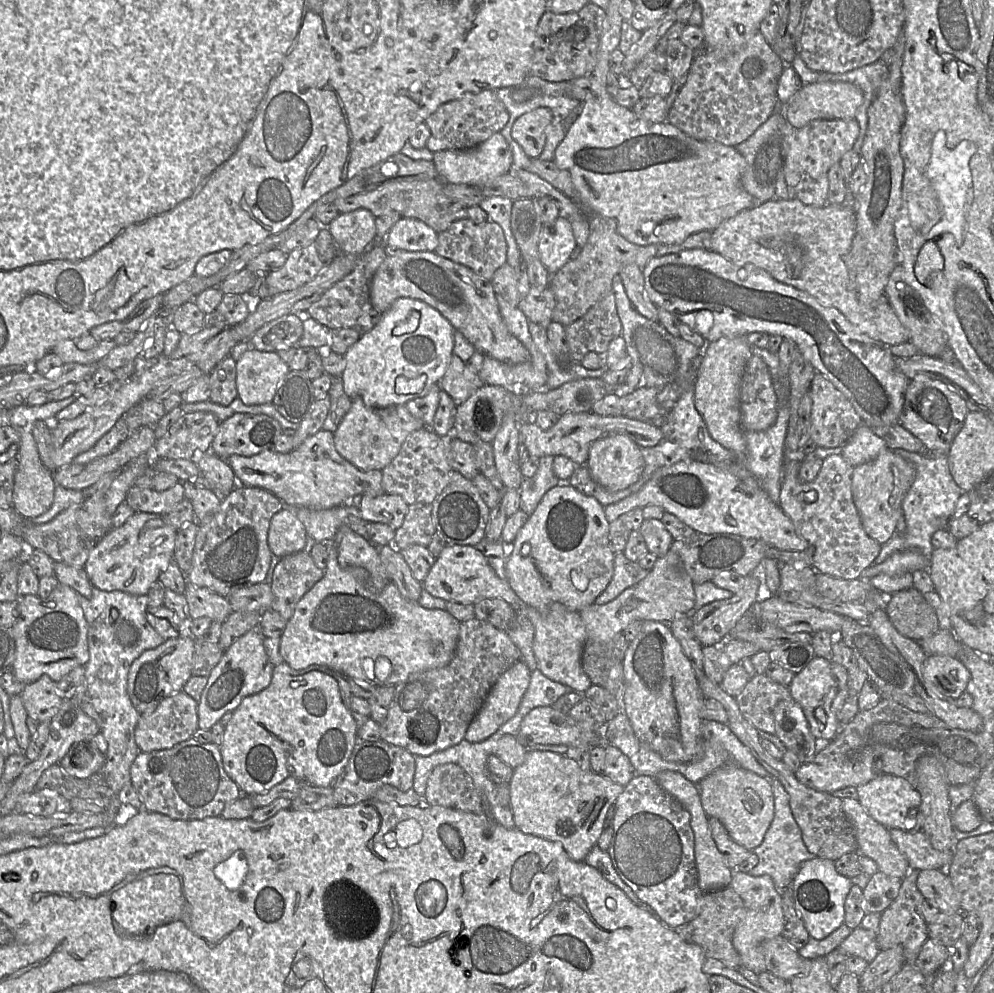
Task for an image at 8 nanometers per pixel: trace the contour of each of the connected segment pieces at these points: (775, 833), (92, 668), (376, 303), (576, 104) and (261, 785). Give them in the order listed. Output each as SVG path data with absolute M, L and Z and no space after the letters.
M771 778L770 783L774 795L774 818L765 833L762 843L752 851L757 855L758 863L748 874L751 876L769 875L777 892L783 894L787 888L791 887L793 878L801 865L815 858L815 856L808 851L803 842L801 830L791 812L787 791L782 783L775 778Z
M93 587L90 598L78 593L77 598L88 623L89 660L84 665L84 679L75 694L75 698L83 712L95 720L99 726L100 733L103 734L108 743L105 764L99 774L101 780L110 789L115 793L119 793L125 785L131 783L130 768L137 755L141 752L134 738L134 731L140 713L133 706L127 692L128 673L133 661L144 651L156 648L166 640L147 621L146 610L149 599L147 594L132 595L119 590L104 591Z
M388 250L370 284L372 307L386 312L398 298L421 300L437 309L461 332L476 350L500 362L521 364L530 359L525 346L511 335L502 319L496 294L488 281L468 267L444 258L434 251Z
M529 75L521 86L535 89L536 94L530 100L521 103L514 101L512 98L512 93L516 87L506 87L496 90L498 98L503 102L509 114L509 121L500 132L511 148L513 156L512 168L527 170L531 163L531 158L526 155L522 147L512 137L512 127L515 121L523 114L540 107L546 107L551 110L552 121L547 127L546 143L538 159L543 161L554 160L555 150L566 135L567 124L569 124L569 121L572 121L572 118L578 112L582 105L581 101L576 100L569 95L569 85L570 81L550 82L538 76Z
M285 662L276 665L269 686L243 698L225 726L219 749L226 774L247 796L266 792L288 777L316 787L332 787L358 740L358 723L351 713L352 695L348 678L340 672L319 666L295 670Z

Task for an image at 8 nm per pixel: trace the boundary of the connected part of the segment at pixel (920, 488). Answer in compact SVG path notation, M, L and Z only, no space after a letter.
M895 450L895 452L909 461L916 471L915 479L902 501L906 531L904 534L895 533L888 542L882 545L880 554L873 563L875 565L883 563L897 552L910 549L917 549L930 561L935 549L931 541L932 536L939 529L947 529L948 521L952 518L956 504L963 494L951 475L947 453L919 454L906 450Z

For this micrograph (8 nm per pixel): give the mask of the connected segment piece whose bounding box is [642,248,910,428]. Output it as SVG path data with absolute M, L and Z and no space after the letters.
M687 249L654 257L642 272L646 293L654 305L673 313L681 323L689 325L708 343L723 337L741 337L755 332L792 340L816 372L830 380L851 402L862 419L862 425L876 428L899 424L910 379L898 370L896 358L890 349L892 346L861 332L838 309L825 307L807 292L777 281L754 264L737 266L713 250Z

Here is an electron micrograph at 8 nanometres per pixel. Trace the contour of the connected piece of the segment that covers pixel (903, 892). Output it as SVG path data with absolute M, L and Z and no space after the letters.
M909 869L908 874L902 879L902 885L898 896L892 904L881 913L880 925L876 934L876 942L880 950L888 950L900 945L904 950L905 964L915 964L921 947L928 937L927 924L921 916L921 904L925 900L922 893L917 888L917 878L919 871Z

